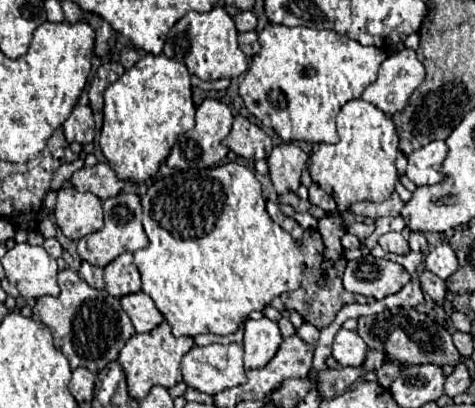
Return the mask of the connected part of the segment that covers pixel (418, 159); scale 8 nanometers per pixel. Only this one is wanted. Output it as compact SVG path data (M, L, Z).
M435 140L415 150L407 160L407 178L417 186L431 186L443 182L443 160L447 158L447 144Z

